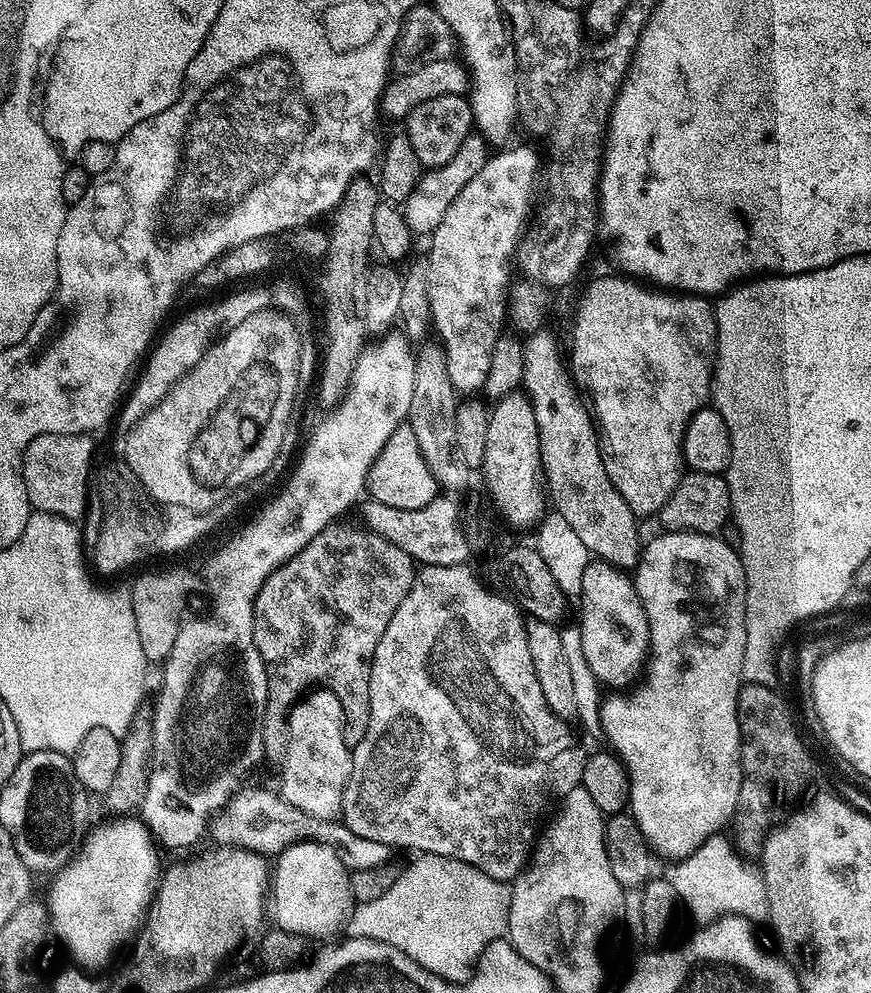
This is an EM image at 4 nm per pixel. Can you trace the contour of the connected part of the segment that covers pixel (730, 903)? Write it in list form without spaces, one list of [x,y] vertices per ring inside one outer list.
[[[724,834],[711,836],[701,848],[697,848],[691,856],[683,862],[677,863],[676,868],[670,873],[670,879],[679,896],[679,903],[685,908],[694,919],[700,920],[701,925],[712,923],[713,920],[720,920],[724,916],[742,916],[749,922],[767,921],[768,899],[766,898],[766,886],[764,877],[759,871],[756,872],[750,865],[744,864],[744,860],[732,849],[730,841]]]

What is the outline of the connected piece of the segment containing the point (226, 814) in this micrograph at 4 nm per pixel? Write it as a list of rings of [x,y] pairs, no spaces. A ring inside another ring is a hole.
[[[244,786],[237,791],[235,800],[229,801],[222,811],[218,812],[211,821],[210,834],[214,836],[215,843],[223,847],[237,847],[249,849],[263,856],[278,856],[292,844],[301,842],[311,842],[326,845],[328,848],[334,848],[336,857],[342,862],[348,871],[360,871],[362,869],[378,868],[389,861],[388,857],[392,850],[386,843],[371,841],[368,838],[359,837],[352,830],[345,826],[340,820],[322,820],[317,816],[310,815],[298,807],[291,806],[283,796],[277,791],[266,790],[256,786]]]

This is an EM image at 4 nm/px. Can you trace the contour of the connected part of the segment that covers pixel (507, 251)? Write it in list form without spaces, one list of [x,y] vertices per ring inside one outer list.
[[[513,146],[505,147],[503,150],[497,151],[500,152],[497,154],[489,155],[488,160],[484,165],[482,166],[482,170],[478,170],[477,172],[473,172],[472,177],[470,178],[470,182],[466,182],[466,186],[462,186],[462,190],[458,194],[458,198],[454,198],[454,202],[450,202],[450,210],[446,210],[446,214],[442,214],[442,222],[438,222],[438,226],[432,231],[432,235],[430,237],[430,243],[432,245],[428,248],[428,256],[426,255],[426,263],[428,265],[428,277],[430,278],[430,310],[432,311],[432,321],[434,323],[434,328],[436,331],[436,328],[440,334],[439,339],[441,340],[441,343],[444,346],[444,353],[446,354],[448,358],[447,362],[447,370],[450,374],[450,382],[454,385],[456,388],[457,393],[460,394],[476,394],[483,389],[484,383],[486,382],[486,376],[489,373],[489,367],[490,367],[490,356],[491,351],[494,350],[494,344],[497,339],[502,335],[502,329],[500,327],[503,326],[503,324],[506,324],[506,293],[509,291],[510,288],[510,279],[508,280],[508,264],[510,268],[510,261],[513,259],[516,246],[520,242],[520,237],[522,235],[522,229],[525,227],[526,221],[524,219],[529,219],[530,216],[530,209],[533,207],[534,204],[534,196],[532,200],[532,187],[537,187],[538,184],[538,152],[535,147],[532,148],[512,148]]]

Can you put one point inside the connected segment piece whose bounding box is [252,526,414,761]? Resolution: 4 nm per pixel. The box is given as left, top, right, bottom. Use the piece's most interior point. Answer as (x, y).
(318, 619)

